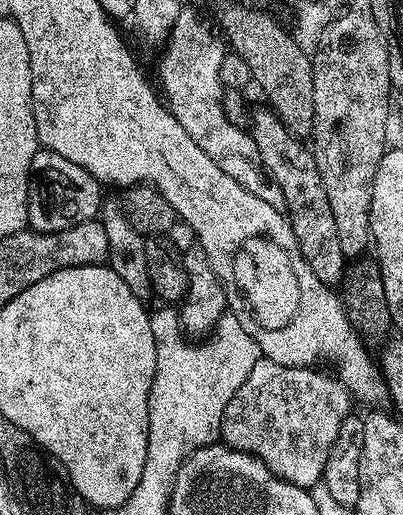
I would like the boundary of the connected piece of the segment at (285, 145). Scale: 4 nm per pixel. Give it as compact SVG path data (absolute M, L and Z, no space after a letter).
M261 106L250 116L250 131L254 146L258 146L260 160L268 175L278 182L284 199L283 211L294 230L298 250L306 258L306 266L314 272L323 284L336 286L344 279L346 258L338 246L338 232L334 230L334 216L330 214L330 202L326 202L326 186L322 186L322 174L318 174L316 160L307 147L278 119L276 113L267 106Z

